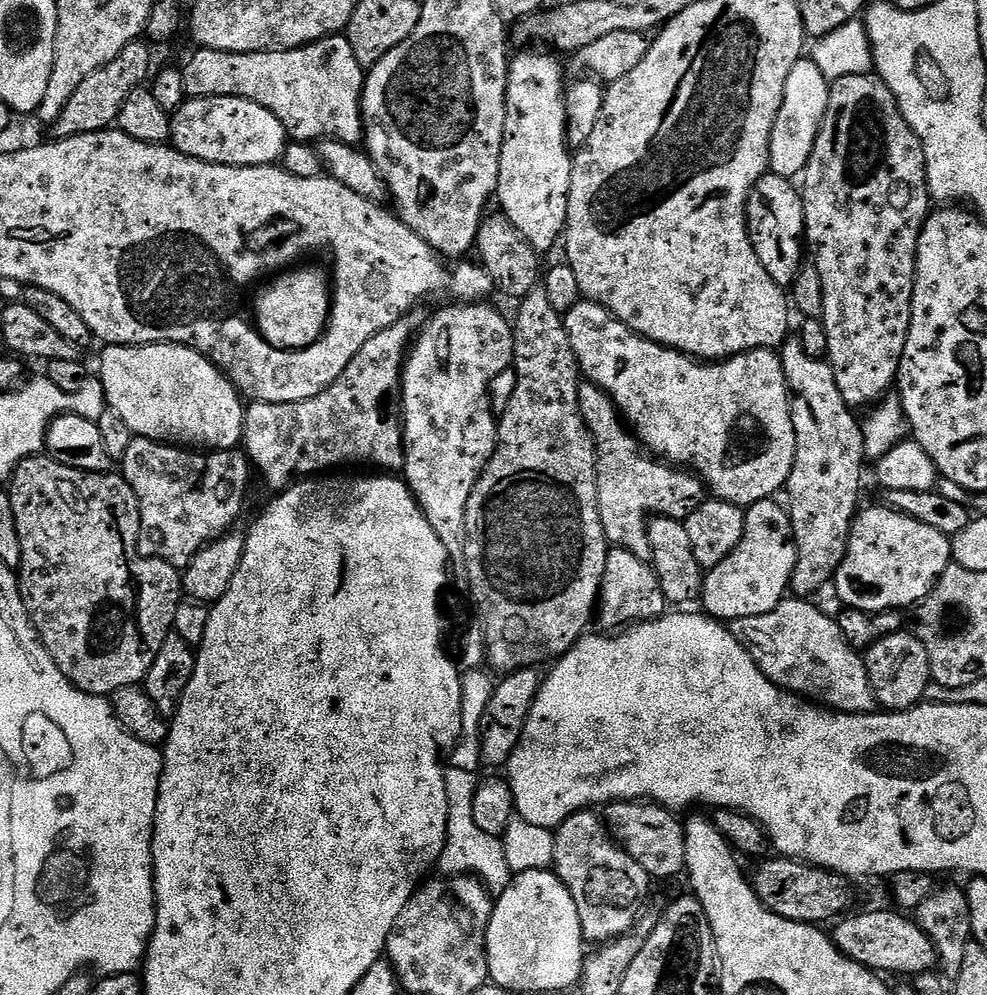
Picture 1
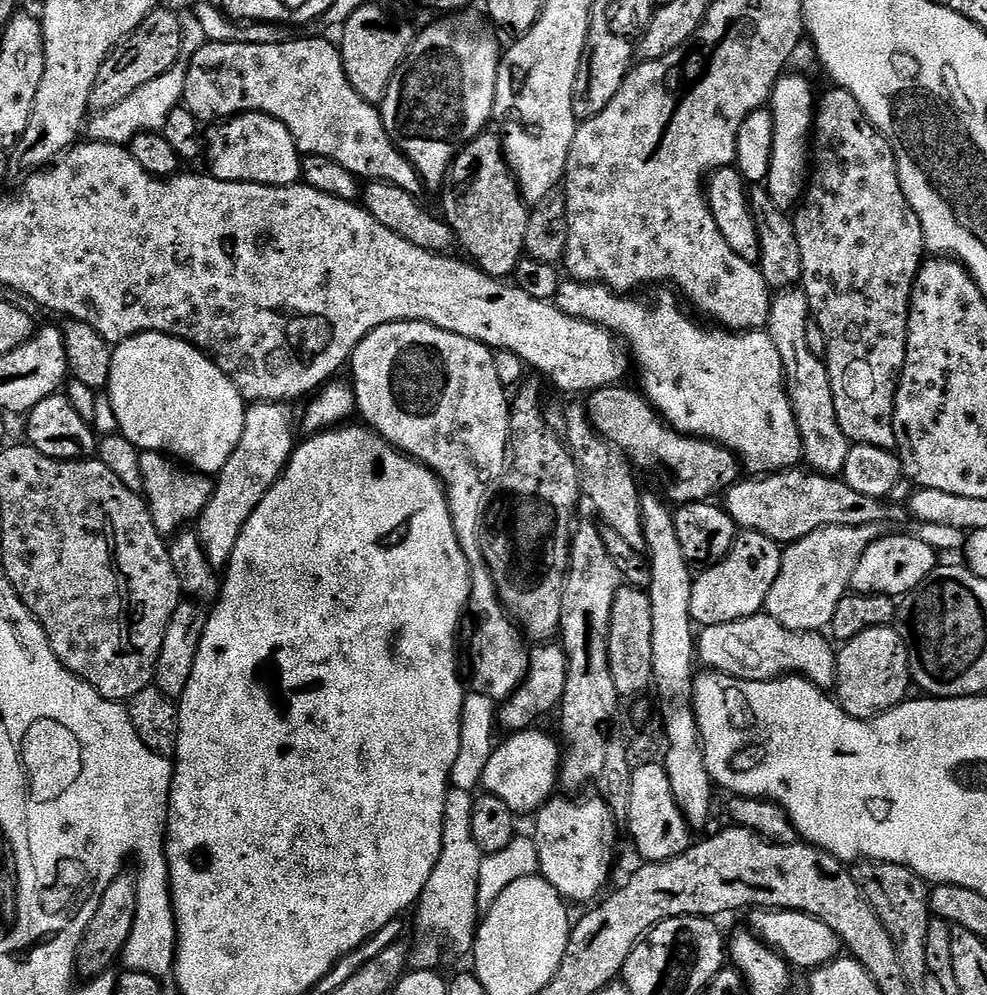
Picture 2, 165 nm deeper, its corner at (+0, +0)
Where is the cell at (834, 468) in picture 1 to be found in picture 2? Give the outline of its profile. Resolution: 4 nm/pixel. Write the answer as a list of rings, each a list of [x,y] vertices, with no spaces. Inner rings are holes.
[[[784,290],[773,295],[766,331],[774,342],[774,350],[778,350],[778,358],[782,358],[788,401],[792,404],[798,434],[802,438],[803,463],[821,476],[839,477],[846,466],[850,441],[846,434],[842,434],[842,426],[838,426],[838,418],[834,414],[834,390],[830,386],[827,363],[810,354],[810,345],[806,343],[809,322],[808,299],[804,291]]]

